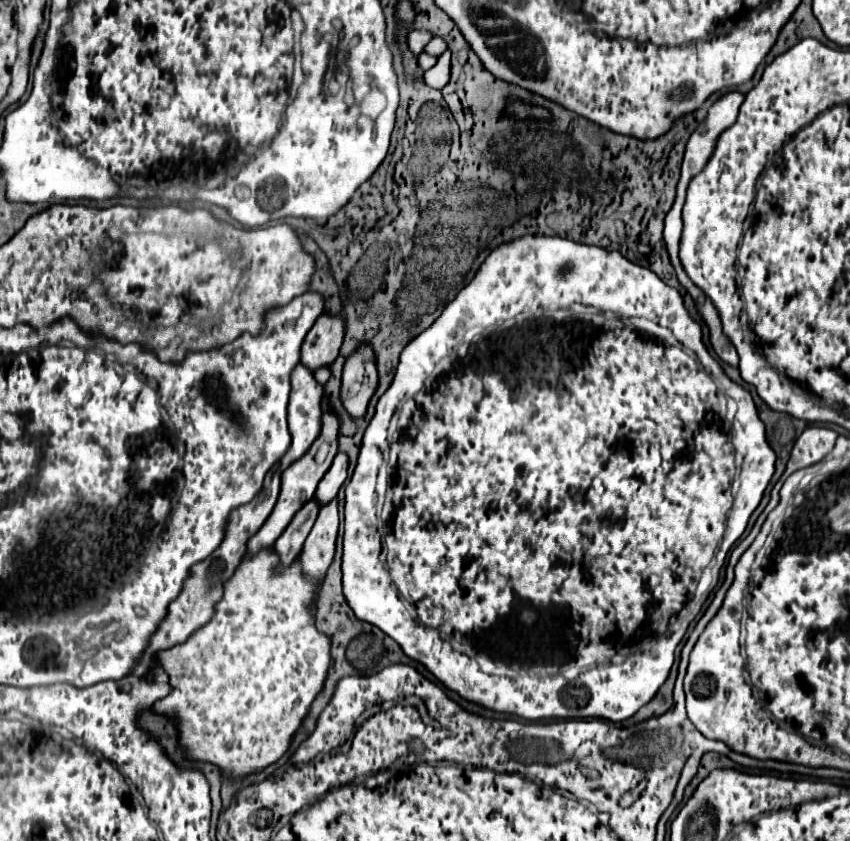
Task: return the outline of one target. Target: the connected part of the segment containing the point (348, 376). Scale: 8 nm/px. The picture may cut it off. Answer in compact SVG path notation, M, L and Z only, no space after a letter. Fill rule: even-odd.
M362 345L346 361L342 373L342 385L340 385L340 401L352 419L364 417L376 385L378 385L378 373L376 373L372 349L368 345Z

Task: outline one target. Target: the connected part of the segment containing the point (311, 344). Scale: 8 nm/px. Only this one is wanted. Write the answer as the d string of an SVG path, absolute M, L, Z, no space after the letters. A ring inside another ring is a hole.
M320 315L302 343L302 365L316 371L328 367L336 357L344 339L344 321L340 317Z

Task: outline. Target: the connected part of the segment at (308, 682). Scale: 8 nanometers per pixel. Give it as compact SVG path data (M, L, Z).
M264 549L260 551L256 557L252 559L244 559L242 565L236 569L234 577L224 583L224 599L216 605L216 615L214 619L202 629L198 631L190 641L186 643L176 645L171 649L158 652L156 659L158 662L168 671L170 675L170 685L172 685L172 693L166 697L166 699L160 699L156 705L154 705L154 711L156 713L162 713L162 715L178 715L178 729L180 729L180 743L182 747L186 749L188 757L190 759L198 759L198 761L210 761L214 765L218 765L222 769L224 775L232 775L232 777L244 777L248 773L256 773L264 767L268 767L270 763L278 761L290 741L292 741L292 735L294 731L300 727L302 719L306 717L308 713L308 707L310 703L314 701L316 693L322 689L324 685L324 679L326 679L326 671L328 671L328 661L330 661L330 655L328 655L328 649L330 649L330 639L326 635L320 635L314 627L314 617L308 613L308 603L314 599L314 593L316 593L316 583L314 581L306 581L302 571L300 571L300 563L294 561L286 571L280 571L276 573L276 567L278 565L278 557L274 555L272 549Z

